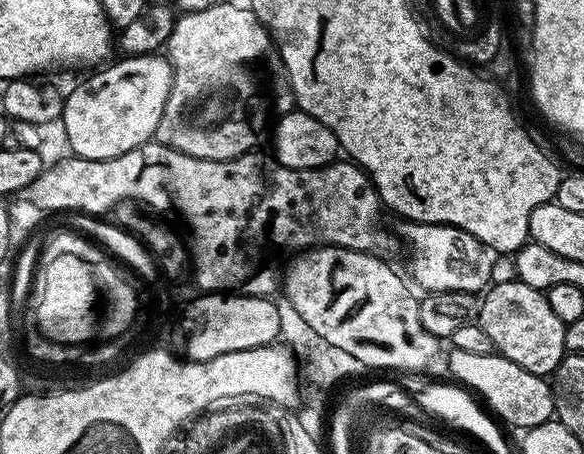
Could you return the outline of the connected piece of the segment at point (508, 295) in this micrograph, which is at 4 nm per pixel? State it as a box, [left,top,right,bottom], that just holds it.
[479,280,567,376]

